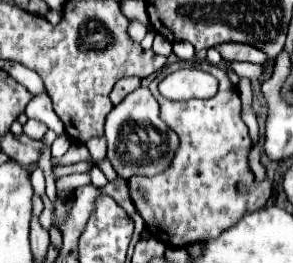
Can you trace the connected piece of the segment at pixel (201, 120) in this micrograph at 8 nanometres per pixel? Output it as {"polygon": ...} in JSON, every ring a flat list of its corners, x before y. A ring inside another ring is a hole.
{"polygon":[[177,61,163,67,149,83,149,89,159,101,161,119,179,135,181,143,171,159,171,165,165,171,153,177,135,175,129,179,131,201,143,217,147,231,169,247,187,247,191,241,197,243,201,239,217,237,221,229,235,225,243,213,265,207,273,185,267,177,263,181,257,181,249,167,247,155,253,147,253,141,249,137,247,125,241,119,241,99,237,87,231,83,227,73,207,61],[181,67,201,69,217,77,217,95,211,99,189,101,169,101,161,97,157,83],[237,183,245,183,247,191,241,193,237,189],[139,189,145,189,145,197,139,193]]}

